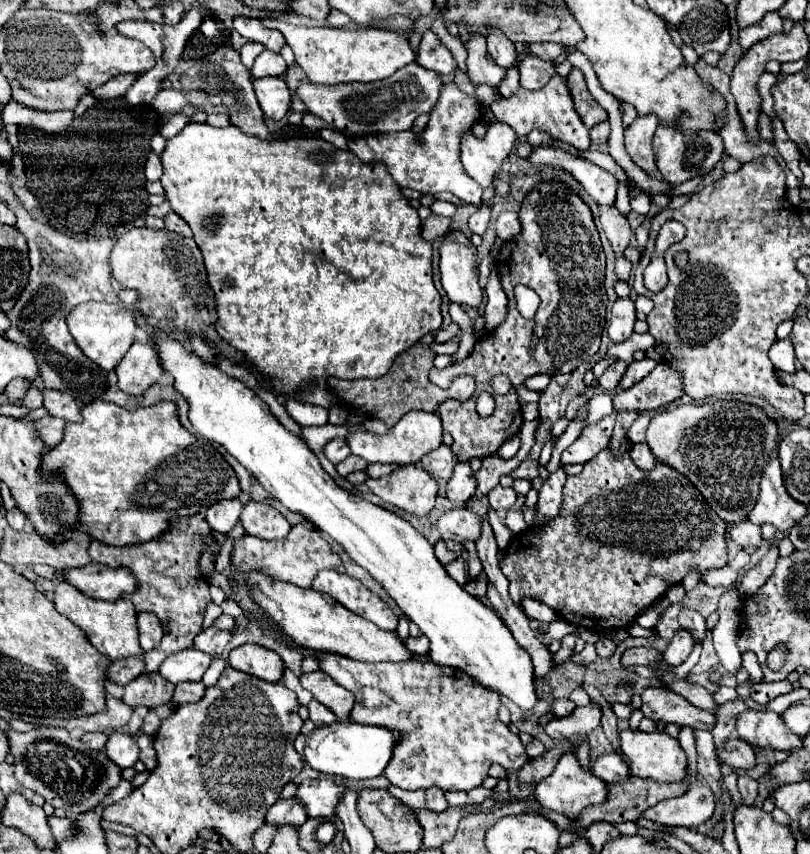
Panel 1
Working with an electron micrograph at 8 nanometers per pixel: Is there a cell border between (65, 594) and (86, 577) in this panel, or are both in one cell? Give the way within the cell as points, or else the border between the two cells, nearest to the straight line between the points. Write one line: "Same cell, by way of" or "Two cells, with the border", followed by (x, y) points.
Two cells, with the border (58, 581), (68, 582), (78, 589), (80, 593), (92, 599), (109, 602), (117, 602), (119, 600)

